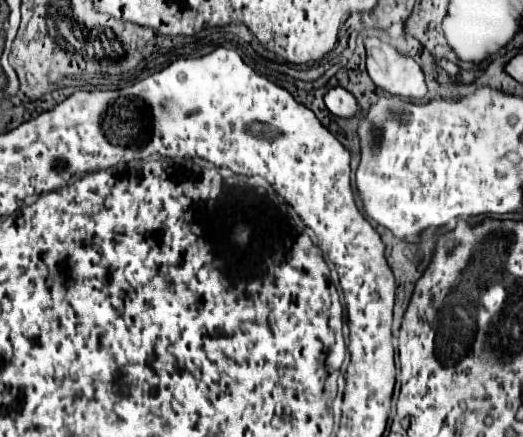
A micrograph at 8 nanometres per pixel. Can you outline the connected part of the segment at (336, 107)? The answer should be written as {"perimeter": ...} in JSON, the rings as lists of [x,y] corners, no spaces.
{"perimeter":[[[340,86],[328,90],[328,94],[324,96],[324,104],[338,118],[348,118],[348,116],[354,116],[358,112],[356,98],[348,90],[344,90]]]}

